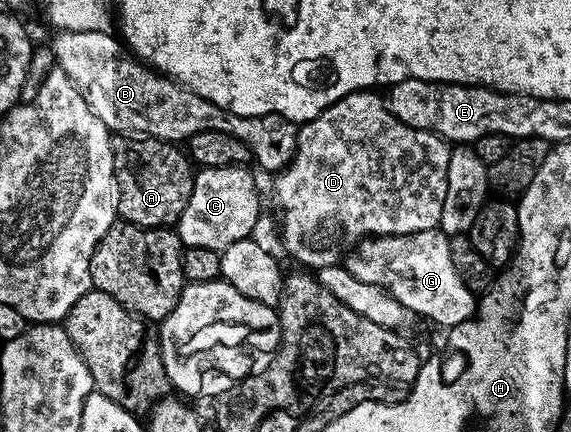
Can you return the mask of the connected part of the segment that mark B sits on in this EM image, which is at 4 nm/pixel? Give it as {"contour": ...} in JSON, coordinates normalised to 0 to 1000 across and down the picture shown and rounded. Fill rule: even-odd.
{"contour":[[[193,74],[93,76],[95,137],[100,155],[140,208],[154,255],[182,282],[182,292],[207,310],[271,315],[275,324],[326,329],[350,301],[380,301],[406,310],[434,338],[443,377],[471,403],[485,403],[508,380],[522,336],[524,289],[490,264],[468,269],[415,269],[371,236],[350,227],[310,185],[271,167],[224,118],[205,81]]]}

